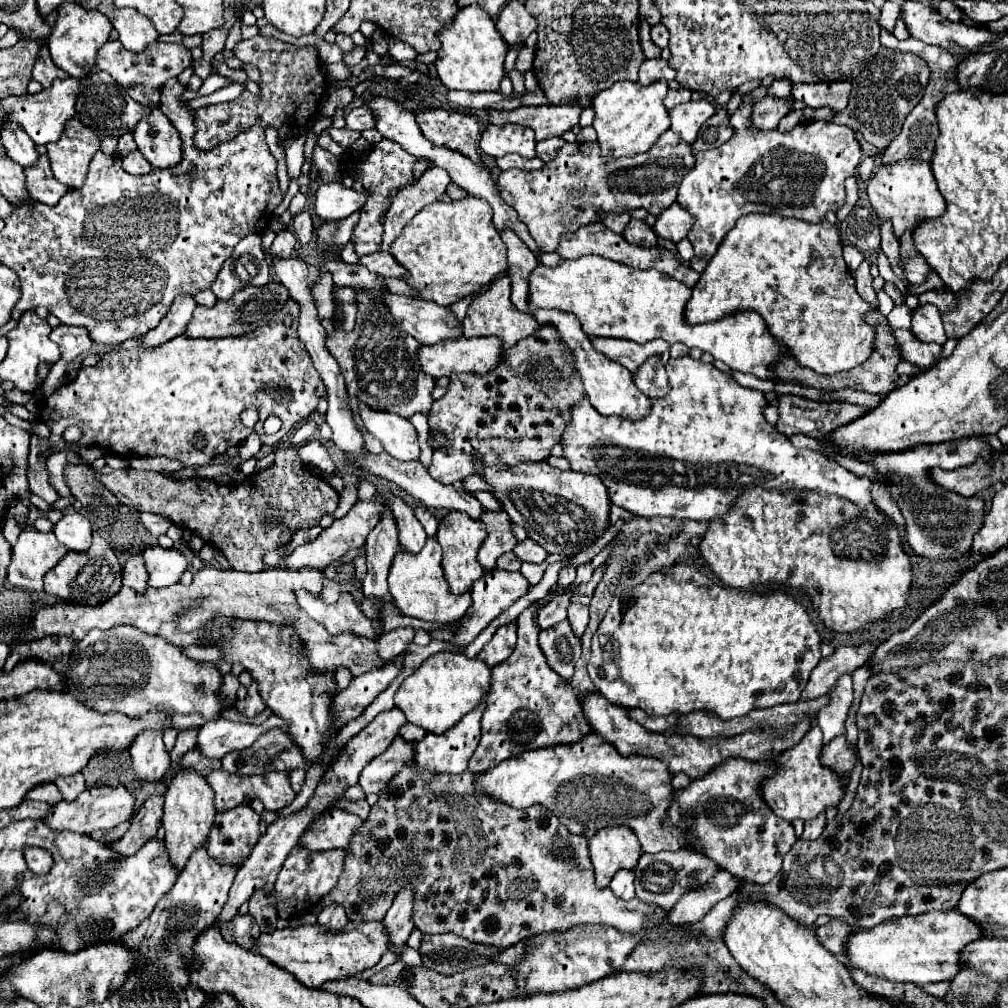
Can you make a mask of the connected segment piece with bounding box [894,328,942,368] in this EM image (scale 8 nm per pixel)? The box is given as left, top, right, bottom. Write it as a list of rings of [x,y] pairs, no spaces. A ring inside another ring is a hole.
[[[898,328],[894,332],[900,348],[902,348],[902,354],[908,362],[912,364],[918,364],[922,368],[932,368],[936,364],[936,360],[940,360],[942,356],[942,346],[938,344],[924,344],[924,342],[918,342],[908,330],[904,328]]]

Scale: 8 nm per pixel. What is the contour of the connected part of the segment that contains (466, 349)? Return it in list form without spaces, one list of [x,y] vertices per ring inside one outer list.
[[[446,338],[432,346],[420,346],[416,356],[420,362],[420,370],[432,378],[450,376],[452,372],[480,372],[486,374],[486,370],[492,370],[500,360],[500,340],[498,338]]]

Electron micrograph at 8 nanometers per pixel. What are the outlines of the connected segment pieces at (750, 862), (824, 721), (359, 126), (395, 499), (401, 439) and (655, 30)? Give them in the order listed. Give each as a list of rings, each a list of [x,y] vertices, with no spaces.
[[[730,758],[728,762],[714,766],[706,776],[696,778],[686,788],[674,792],[672,806],[668,808],[668,816],[674,826],[678,826],[680,820],[688,822],[686,838],[692,840],[696,850],[704,852],[708,858],[718,862],[720,868],[730,870],[732,874],[736,874],[744,882],[758,882],[758,884],[770,882],[776,876],[776,872],[780,870],[784,854],[796,842],[794,826],[788,820],[776,816],[762,798],[762,790],[760,790],[762,784],[760,782],[764,782],[766,778],[772,778],[778,772],[776,768],[778,766],[776,766],[774,758],[762,760],[762,762]]]
[[[852,674],[840,676],[836,690],[830,694],[830,704],[818,712],[818,726],[824,734],[824,744],[828,744],[836,734],[844,734],[844,722],[852,704]]]
[[[364,106],[360,108],[354,108],[346,114],[346,128],[350,130],[366,130],[366,128],[374,128],[374,122],[372,122],[372,114],[368,114],[368,110],[364,110]]]
[[[390,494],[388,502],[390,502],[390,510],[394,512],[394,518],[396,518],[396,524],[398,524],[400,548],[412,550],[412,552],[422,550],[428,536],[426,536],[422,524],[416,520],[414,510],[400,496],[394,496],[394,494]]]
[[[360,402],[358,414],[364,422],[364,428],[382,442],[384,450],[396,458],[396,460],[418,460],[420,448],[418,448],[418,436],[410,420],[386,412],[386,410],[374,410]]]
[[[656,24],[652,26],[652,42],[658,46],[658,48],[666,48],[668,46],[668,30],[664,24]]]

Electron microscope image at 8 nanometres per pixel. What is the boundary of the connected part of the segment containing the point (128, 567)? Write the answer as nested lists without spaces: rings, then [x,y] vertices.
[[[140,550],[132,552],[122,568],[122,582],[124,582],[124,586],[128,586],[140,594],[146,590],[146,580],[148,580],[148,572],[144,568],[142,552]]]

